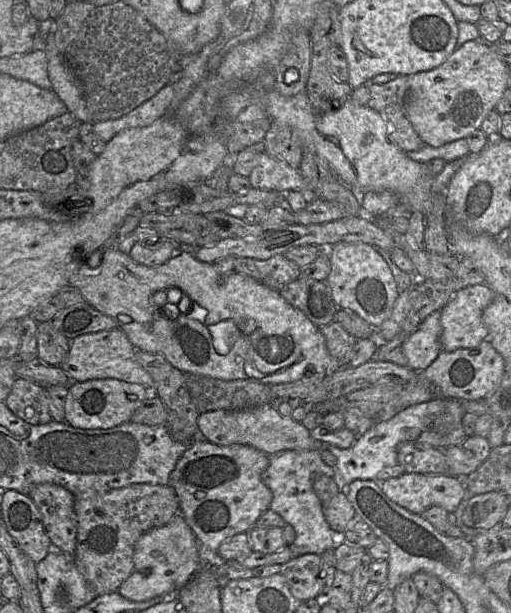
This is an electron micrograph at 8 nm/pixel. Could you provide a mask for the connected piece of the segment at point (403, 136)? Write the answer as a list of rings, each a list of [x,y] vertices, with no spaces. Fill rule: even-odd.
[[[397,76],[382,84],[364,83],[355,88],[350,96],[356,104],[379,112],[387,122],[391,143],[404,152],[418,151],[426,144],[415,132],[405,113],[408,93],[408,77]]]

